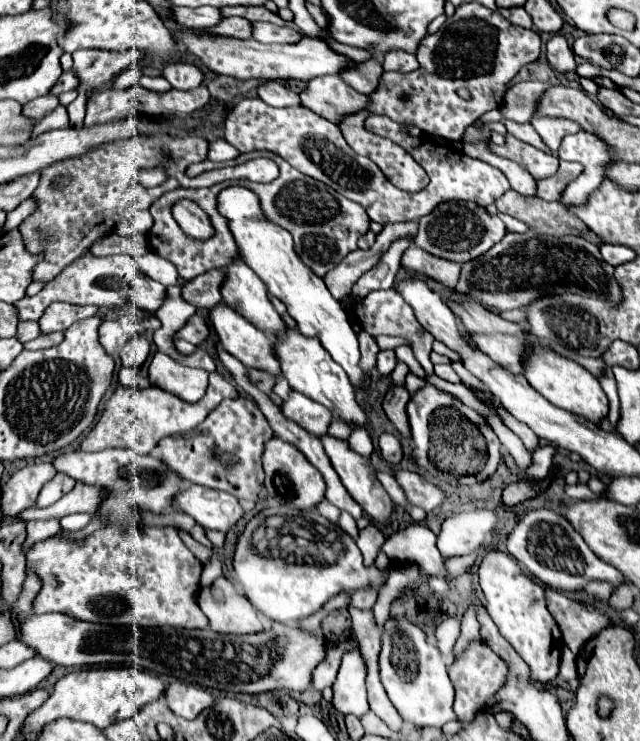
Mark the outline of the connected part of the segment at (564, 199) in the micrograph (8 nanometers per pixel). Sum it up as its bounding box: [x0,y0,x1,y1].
[558,131,616,207]

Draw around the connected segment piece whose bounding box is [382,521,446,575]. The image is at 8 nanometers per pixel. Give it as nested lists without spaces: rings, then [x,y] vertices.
[[[408,523],[392,533],[382,545],[390,561],[416,561],[428,575],[446,575],[444,561],[436,549],[436,535],[424,523]]]

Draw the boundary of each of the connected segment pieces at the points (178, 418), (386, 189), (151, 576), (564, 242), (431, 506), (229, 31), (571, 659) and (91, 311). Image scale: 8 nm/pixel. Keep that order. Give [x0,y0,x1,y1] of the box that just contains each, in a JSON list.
[[76,375,240,453],[226,99,510,225],[26,525,208,629],[456,233,622,309],[396,471,448,513],[206,17,252,39],[558,649,576,681],[40,303,98,333]]

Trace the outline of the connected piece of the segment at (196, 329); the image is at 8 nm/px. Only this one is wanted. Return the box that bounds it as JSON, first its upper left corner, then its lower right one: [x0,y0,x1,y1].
[173,315,208,345]

